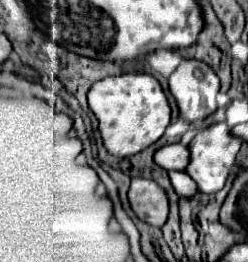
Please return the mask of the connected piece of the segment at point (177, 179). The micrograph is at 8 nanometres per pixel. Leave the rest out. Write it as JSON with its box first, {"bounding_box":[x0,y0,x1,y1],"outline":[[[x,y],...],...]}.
{"bounding_box":[169,171,199,197],"outline":[[[169,171],[173,189],[179,197],[195,197],[199,193],[195,181],[185,173],[185,171]]]}

